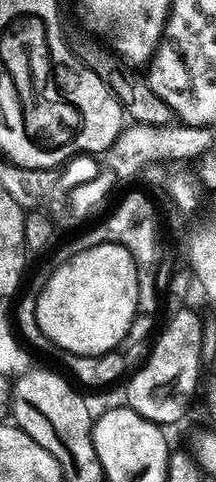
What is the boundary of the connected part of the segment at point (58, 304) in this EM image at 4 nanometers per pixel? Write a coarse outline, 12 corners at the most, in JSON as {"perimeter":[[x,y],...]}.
{"perimeter":[[87,247],[52,272],[37,326],[61,351],[99,355],[138,316],[131,251]]}

